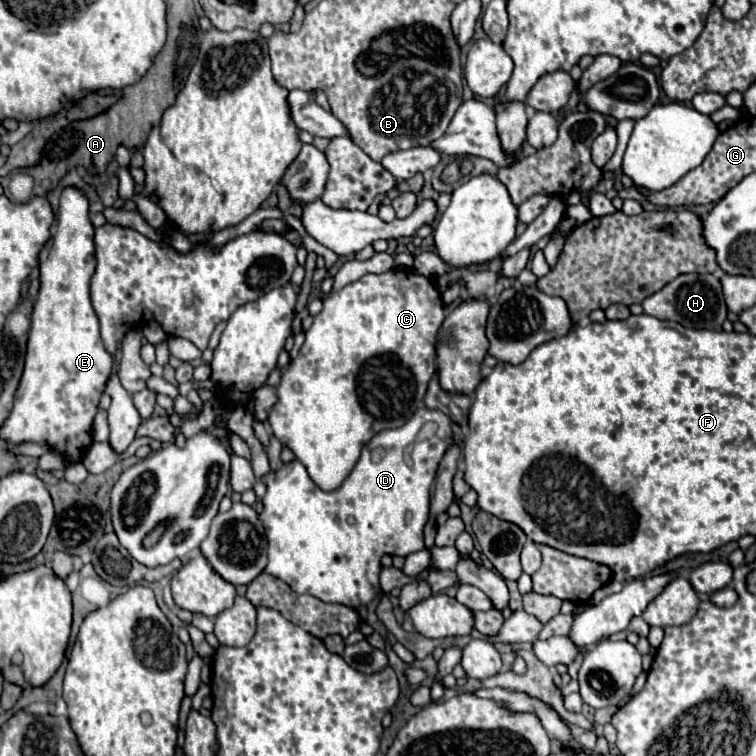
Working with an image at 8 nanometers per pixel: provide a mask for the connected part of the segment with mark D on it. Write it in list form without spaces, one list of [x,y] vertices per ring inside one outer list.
[[[418,410],[404,426],[400,428],[394,428],[394,430],[382,430],[378,432],[362,450],[362,456],[358,460],[358,464],[354,466],[354,470],[350,472],[350,476],[344,480],[344,484],[336,490],[336,492],[324,492],[320,490],[308,476],[306,468],[294,460],[290,464],[284,464],[278,472],[268,472],[264,476],[266,480],[266,496],[262,498],[262,504],[264,504],[264,512],[260,514],[260,520],[264,522],[264,528],[266,528],[266,536],[268,536],[268,566],[266,566],[266,572],[284,580],[294,592],[300,592],[300,594],[310,594],[310,596],[316,596],[318,600],[324,600],[324,602],[330,602],[330,604],[344,604],[344,606],[350,606],[350,608],[360,608],[360,606],[366,606],[370,604],[380,592],[380,584],[378,584],[378,576],[380,576],[380,558],[384,554],[390,554],[390,556],[410,556],[412,552],[418,552],[418,550],[424,550],[424,538],[422,538],[422,528],[428,520],[428,508],[430,508],[430,486],[434,482],[434,476],[436,476],[436,470],[438,470],[438,464],[440,460],[444,458],[446,450],[450,448],[452,444],[452,422],[448,416],[444,416],[440,410]]]

